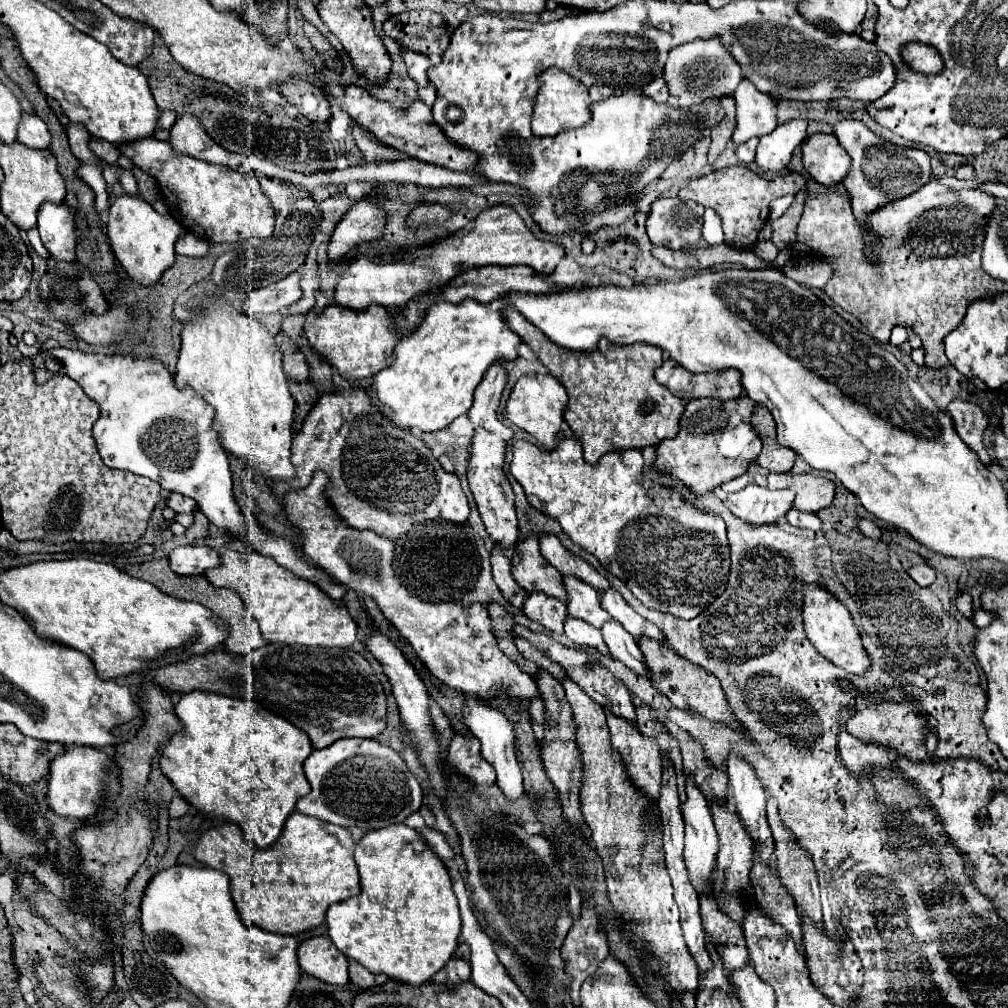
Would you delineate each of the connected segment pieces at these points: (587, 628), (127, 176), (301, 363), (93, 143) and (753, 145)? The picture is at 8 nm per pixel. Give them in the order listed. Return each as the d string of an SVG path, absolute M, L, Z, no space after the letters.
M567 618L567 622L565 622L565 634L577 646L591 646L591 648L599 650L603 656L611 656L605 640L601 636L601 632L597 628L593 628L591 624L583 622L583 620Z
M123 170L123 176L119 178L119 184L121 184L121 188L123 188L125 194L139 194L137 192L137 182L135 182L131 170Z
M283 332L275 336L281 352L283 352L283 368L289 380L293 382L305 382L309 376L309 366L305 362L305 356L299 352L299 346L293 344Z
M89 138L89 150L103 162L107 164L115 164L117 158L119 158L119 150L115 144L107 144L107 140L95 140L95 138Z
M751 138L749 142L745 144L739 144L737 148L737 158L743 162L743 164L751 164L755 160L755 150L757 150L757 138Z

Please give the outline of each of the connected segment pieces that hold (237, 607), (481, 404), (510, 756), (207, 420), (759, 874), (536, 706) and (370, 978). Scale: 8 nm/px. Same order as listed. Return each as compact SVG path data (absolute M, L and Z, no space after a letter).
M167 558L151 560L151 562L145 562L145 564L135 564L135 566L131 566L131 576L139 578L139 580L145 580L145 582L151 582L161 592L165 592L165 594L169 594L173 598L193 600L193 602L199 602L199 604L207 606L229 628L227 644L223 644L227 652L231 652L231 654L249 654L255 648L261 648L261 646L267 644L263 640L261 632L259 632L259 624L257 624L253 612L247 608L247 604L243 604L243 598L231 588L215 588L215 586L211 586L207 582L205 576L179 576L169 568Z
M503 360L503 364L491 364L491 368L487 370L487 376L483 376L479 388L475 390L475 402L467 414L475 426L467 478L469 478L469 488L471 488L477 508L479 508L479 516L481 516L485 530L489 532L493 544L505 552L511 552L517 548L517 542L519 542L519 522L517 522L515 504L513 504L515 496L513 496L511 484L507 482L505 472L503 472L503 460L505 460L505 446L511 440L513 430L497 420L501 392L507 384L505 364L507 364L505 360Z
M467 698L465 706L465 724L471 728L471 732L479 738L481 742L481 754L483 758L495 768L497 772L497 786L501 788L501 792L507 796L507 800L515 802L517 798L523 796L523 776L521 776L521 768L517 764L515 758L515 732L513 732L513 722L507 720L507 716L495 708L489 708L483 700L477 698Z
M63 346L51 348L45 354L59 360L65 374L101 406L101 416L93 424L93 438L107 466L151 478L165 490L193 498L209 522L225 528L229 534L237 534L257 552L279 560L281 566L295 572L297 576L311 580L335 602L343 602L343 584L335 582L323 570L309 564L299 552L293 550L289 540L273 536L261 526L249 524L245 520L233 498L233 480L227 454L215 440L215 410L193 388L179 390L163 362L149 356L85 354L81 350Z
M753 852L751 882L753 882L753 892L755 892L759 908L767 912L771 920L781 924L787 930L787 936L791 936L791 940L795 940L795 944L801 946L803 944L801 916L797 916L791 896L783 890L779 872L763 866L757 852Z
M543 698L541 700L531 700L531 720L537 722L537 724L545 724L547 722L547 716L545 716L545 704L543 704Z
M349 960L349 976L351 976L351 982L357 984L361 990L373 988L373 986L379 986L379 984L385 984L389 980L385 974L371 974L367 968L363 968L355 960Z

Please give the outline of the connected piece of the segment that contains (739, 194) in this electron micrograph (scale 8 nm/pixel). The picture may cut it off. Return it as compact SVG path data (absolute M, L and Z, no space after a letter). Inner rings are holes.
M731 166L723 170L713 170L687 184L683 188L683 200L695 200L703 206L711 206L723 220L725 244L733 248L749 248L753 240L749 238L749 234L759 234L759 230L769 218L769 204L775 198L781 198L785 194L797 194L801 190L805 190L805 178L797 172L789 172L773 180L765 180L763 176L755 174L745 166Z

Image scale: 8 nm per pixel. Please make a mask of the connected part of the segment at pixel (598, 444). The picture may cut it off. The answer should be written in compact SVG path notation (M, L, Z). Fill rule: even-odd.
M507 308L503 310L503 318L507 326L529 344L549 374L567 390L569 402L563 418L581 442L589 464L595 464L605 452L625 448L641 450L659 444L665 438L673 438L679 432L683 404L653 378L655 368L661 364L661 350L656 346L619 346L609 340L599 340L595 352L569 352L551 342L521 312Z

